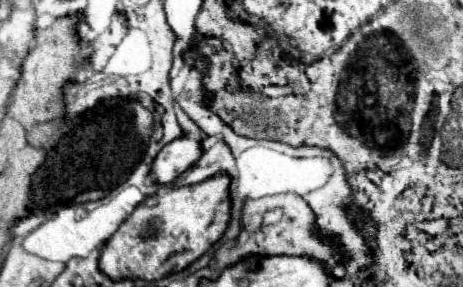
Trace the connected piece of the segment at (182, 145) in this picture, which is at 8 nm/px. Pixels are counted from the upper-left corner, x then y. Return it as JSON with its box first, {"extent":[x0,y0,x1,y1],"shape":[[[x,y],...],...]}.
{"extent":[151,137,203,185],"shape":[[[179,137],[167,143],[157,153],[151,171],[157,177],[157,183],[165,185],[165,183],[175,181],[189,167],[193,167],[201,155],[203,155],[203,149],[199,141],[193,141],[189,137]]]}

